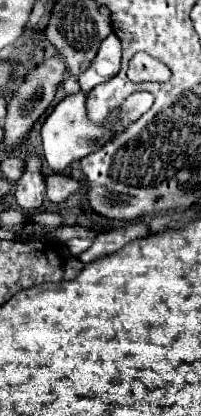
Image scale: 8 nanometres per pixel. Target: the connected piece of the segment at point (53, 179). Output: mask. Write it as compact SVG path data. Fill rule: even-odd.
M54 173L54 175L48 175L48 179L46 179L46 197L54 203L66 201L78 189L80 189L80 181L72 179L68 175Z

